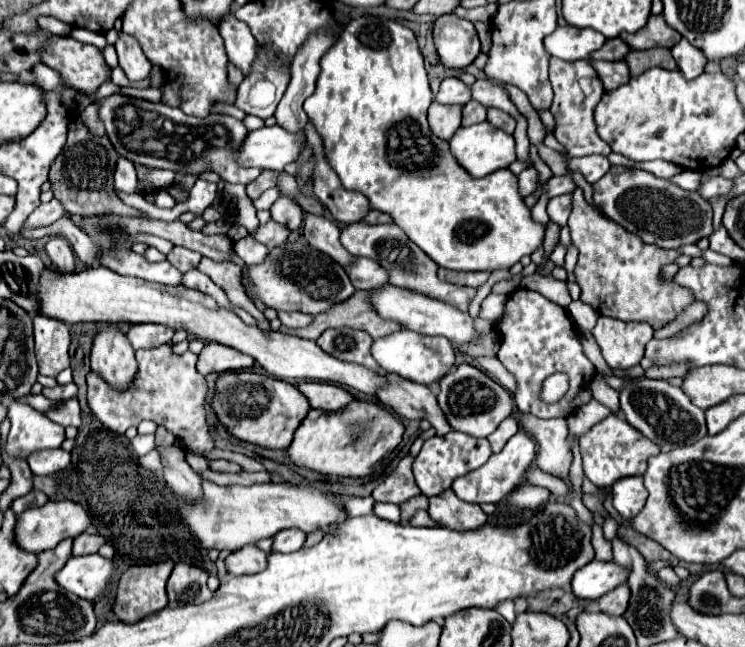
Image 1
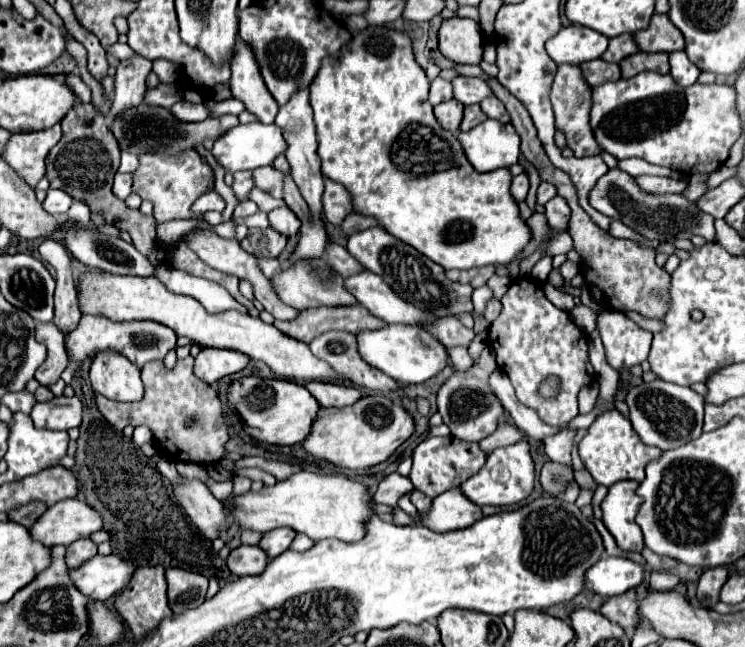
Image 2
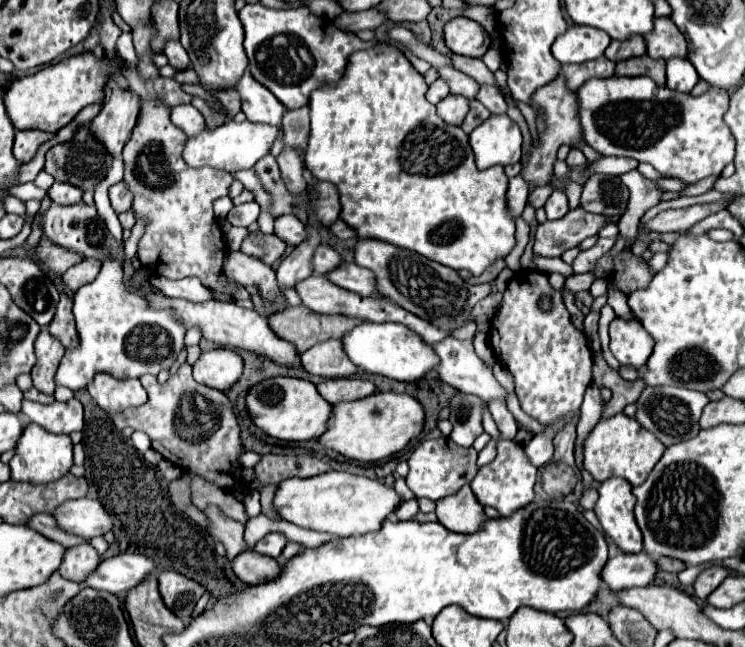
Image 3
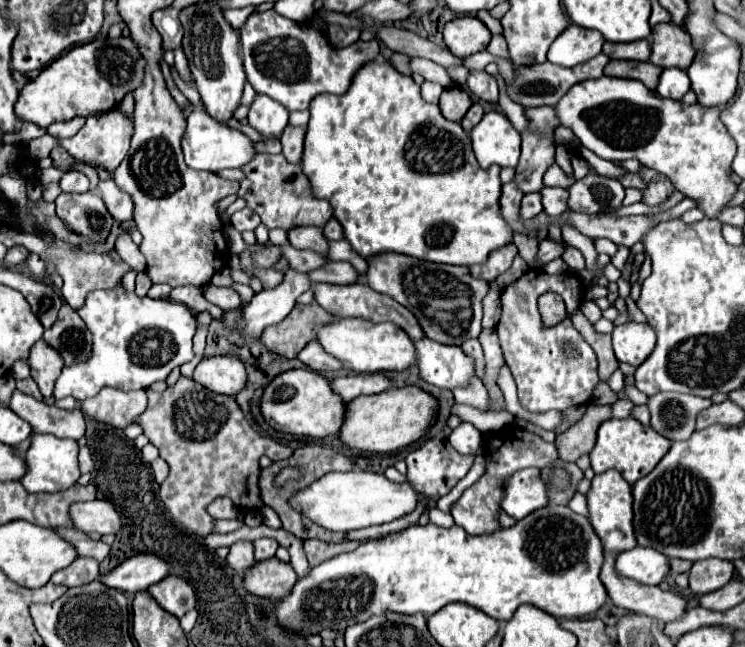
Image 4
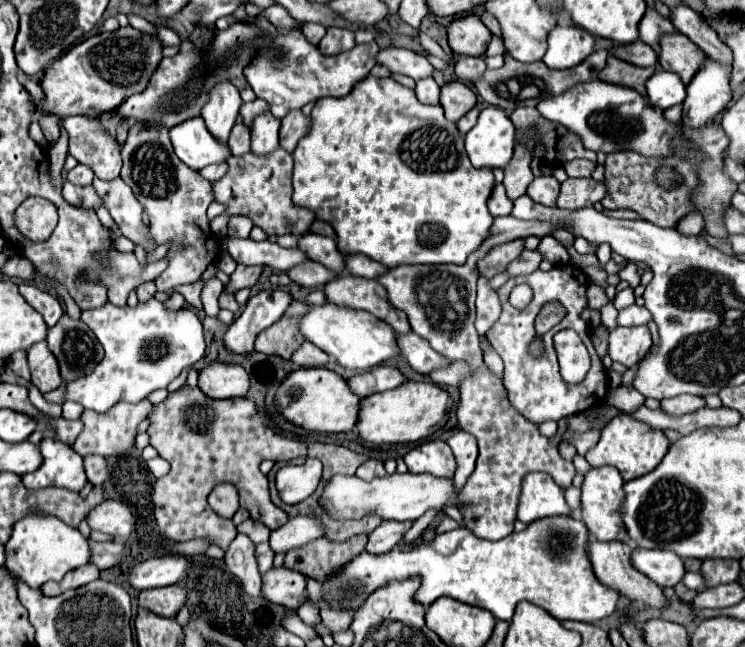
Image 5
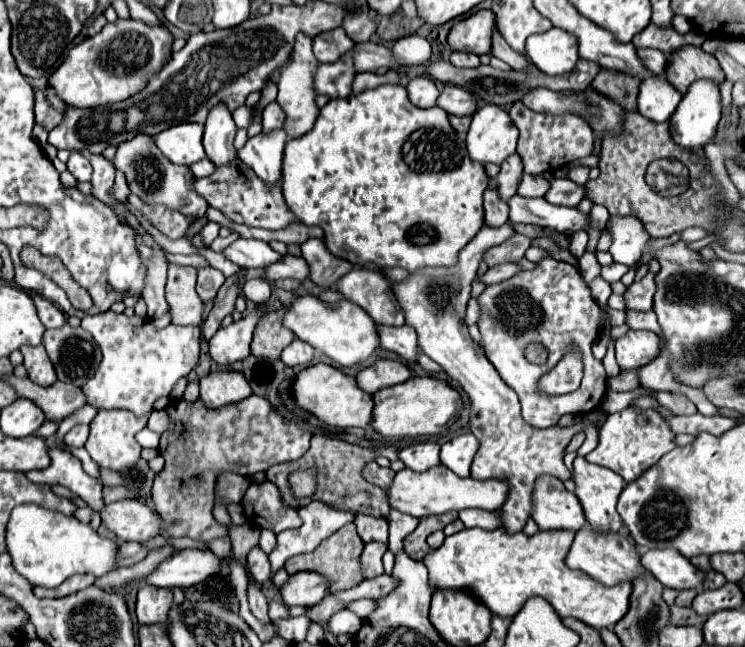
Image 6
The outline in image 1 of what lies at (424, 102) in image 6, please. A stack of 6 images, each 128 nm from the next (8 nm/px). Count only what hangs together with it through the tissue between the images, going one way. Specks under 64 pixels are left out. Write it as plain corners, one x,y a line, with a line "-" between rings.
446,78
442,80
440,84
440,92
436,94
436,102
440,104
456,104
456,106
464,106
472,100
472,94
470,94
470,86
464,84
462,80
458,78

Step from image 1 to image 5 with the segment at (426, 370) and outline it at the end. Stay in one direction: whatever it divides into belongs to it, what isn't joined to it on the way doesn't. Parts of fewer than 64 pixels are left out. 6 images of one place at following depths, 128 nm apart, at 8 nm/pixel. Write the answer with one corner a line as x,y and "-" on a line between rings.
334,304
310,306
308,316
304,316
300,322
300,332
304,334
306,340
322,348
326,354
332,354
340,366
356,372
364,372
400,354
394,328
386,322
380,322
376,316
364,310
338,308

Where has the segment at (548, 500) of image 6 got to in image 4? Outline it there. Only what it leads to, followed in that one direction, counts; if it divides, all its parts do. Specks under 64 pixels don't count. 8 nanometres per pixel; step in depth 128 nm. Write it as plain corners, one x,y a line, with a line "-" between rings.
524,468
514,472
508,478
508,484
504,484
504,500
500,500
500,508
514,520
520,520
548,504
546,490
540,470

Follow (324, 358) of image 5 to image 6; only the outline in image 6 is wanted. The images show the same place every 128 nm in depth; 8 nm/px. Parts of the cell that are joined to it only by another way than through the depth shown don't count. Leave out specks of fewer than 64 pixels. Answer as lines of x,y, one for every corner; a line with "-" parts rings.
298,338
282,352
282,362
286,366
306,366
312,362
312,358
314,358
314,348

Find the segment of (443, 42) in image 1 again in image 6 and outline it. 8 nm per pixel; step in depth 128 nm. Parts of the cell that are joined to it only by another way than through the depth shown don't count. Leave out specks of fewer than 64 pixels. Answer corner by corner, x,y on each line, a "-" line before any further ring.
478,10
464,20
458,20
450,34
448,44
458,52
472,52
476,56
490,54
492,50
492,30
496,28
494,14
490,10

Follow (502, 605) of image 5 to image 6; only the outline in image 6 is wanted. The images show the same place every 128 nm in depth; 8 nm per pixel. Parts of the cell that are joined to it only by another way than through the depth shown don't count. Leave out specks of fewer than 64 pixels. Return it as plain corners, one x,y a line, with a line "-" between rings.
464,528
452,536
446,536
444,544
436,550
432,550
428,556
422,558
422,564
428,568
430,586
434,590
470,590
474,598
478,598
482,604
486,604
494,614
498,616
514,616
522,604
532,598
540,596
550,602
550,606
556,610
560,618
578,618
584,624
592,628
608,628
614,626
616,620
628,612
628,598
632,592
630,582
622,582
616,586
604,586
596,580
592,580
586,572
570,570
564,564
564,558
572,544
572,532
536,532
534,536
526,536
524,532
516,532
508,536
502,530
482,530
482,528

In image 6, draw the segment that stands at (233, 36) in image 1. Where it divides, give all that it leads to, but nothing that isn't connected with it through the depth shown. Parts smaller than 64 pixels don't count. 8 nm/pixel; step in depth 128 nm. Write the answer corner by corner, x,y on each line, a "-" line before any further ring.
260,132
238,152
238,158
248,164
266,184
280,180
282,168
282,150
286,142
286,132

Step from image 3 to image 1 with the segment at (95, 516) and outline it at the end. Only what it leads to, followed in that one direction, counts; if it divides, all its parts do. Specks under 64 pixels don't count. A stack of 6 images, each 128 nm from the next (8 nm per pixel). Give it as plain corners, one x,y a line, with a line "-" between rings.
48,500
44,506
40,506
40,508
28,508
28,512
22,512
16,518
14,542
22,550
38,554
42,550
54,548
64,538
76,538
76,536
80,536
88,526
90,526
90,518
88,518
86,510
80,504
70,502
70,500
62,500
62,502

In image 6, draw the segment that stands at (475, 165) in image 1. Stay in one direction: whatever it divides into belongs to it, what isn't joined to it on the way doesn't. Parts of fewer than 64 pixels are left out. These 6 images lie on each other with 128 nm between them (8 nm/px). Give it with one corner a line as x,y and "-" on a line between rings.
486,104
474,116
466,136
466,150
474,162
502,164
516,152
518,128
500,106

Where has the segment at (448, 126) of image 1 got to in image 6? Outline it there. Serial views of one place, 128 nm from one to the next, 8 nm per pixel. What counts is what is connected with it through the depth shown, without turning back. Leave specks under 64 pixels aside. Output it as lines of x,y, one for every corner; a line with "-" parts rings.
448,84
438,98
438,106
454,116
472,116
476,112
476,100
460,86

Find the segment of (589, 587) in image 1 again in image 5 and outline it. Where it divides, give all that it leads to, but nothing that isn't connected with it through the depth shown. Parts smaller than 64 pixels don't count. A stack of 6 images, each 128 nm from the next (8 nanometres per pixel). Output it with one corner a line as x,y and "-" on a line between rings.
636,548
630,554
630,564
644,576
652,578
658,586
676,586
684,576
680,556
668,550
646,550

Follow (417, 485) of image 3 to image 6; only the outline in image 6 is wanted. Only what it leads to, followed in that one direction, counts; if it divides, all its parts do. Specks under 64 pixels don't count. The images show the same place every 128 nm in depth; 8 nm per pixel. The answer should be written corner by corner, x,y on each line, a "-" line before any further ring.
418,442
414,446
406,446
404,450
400,450
400,460
406,464
406,468
424,472
442,464
440,446
436,442

